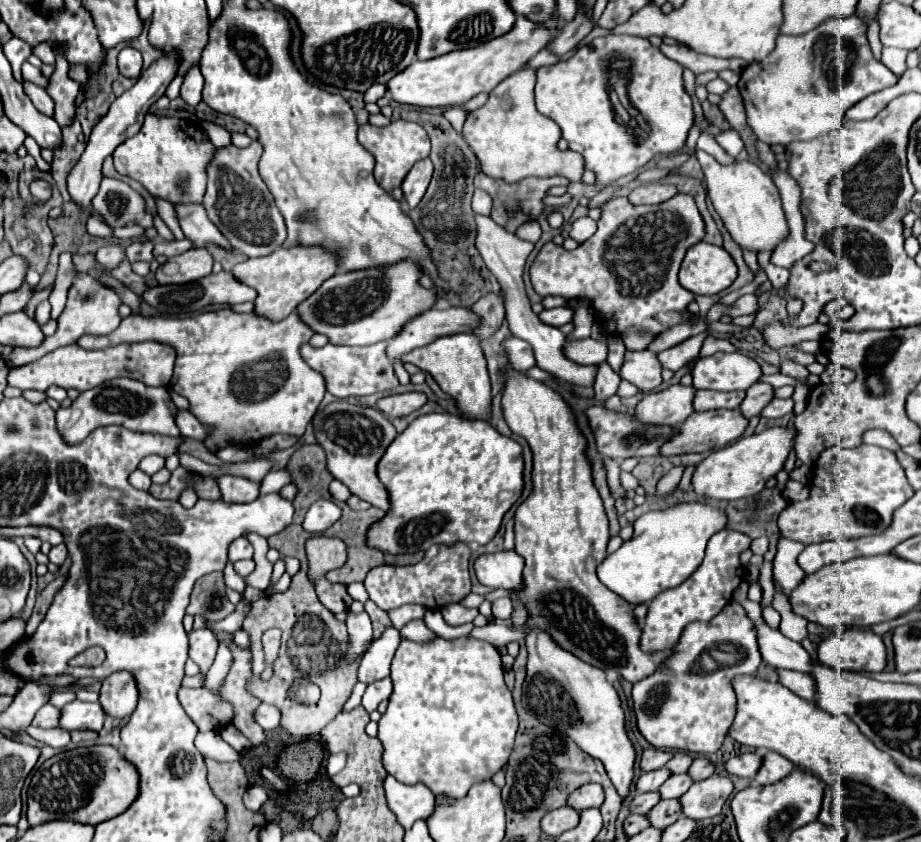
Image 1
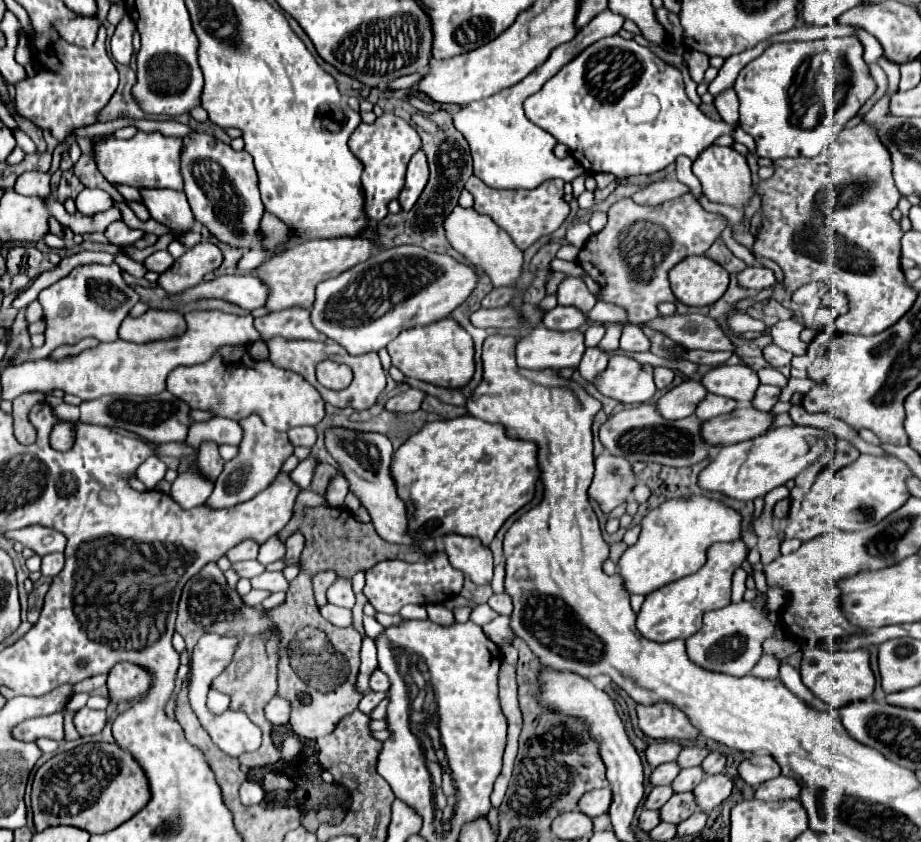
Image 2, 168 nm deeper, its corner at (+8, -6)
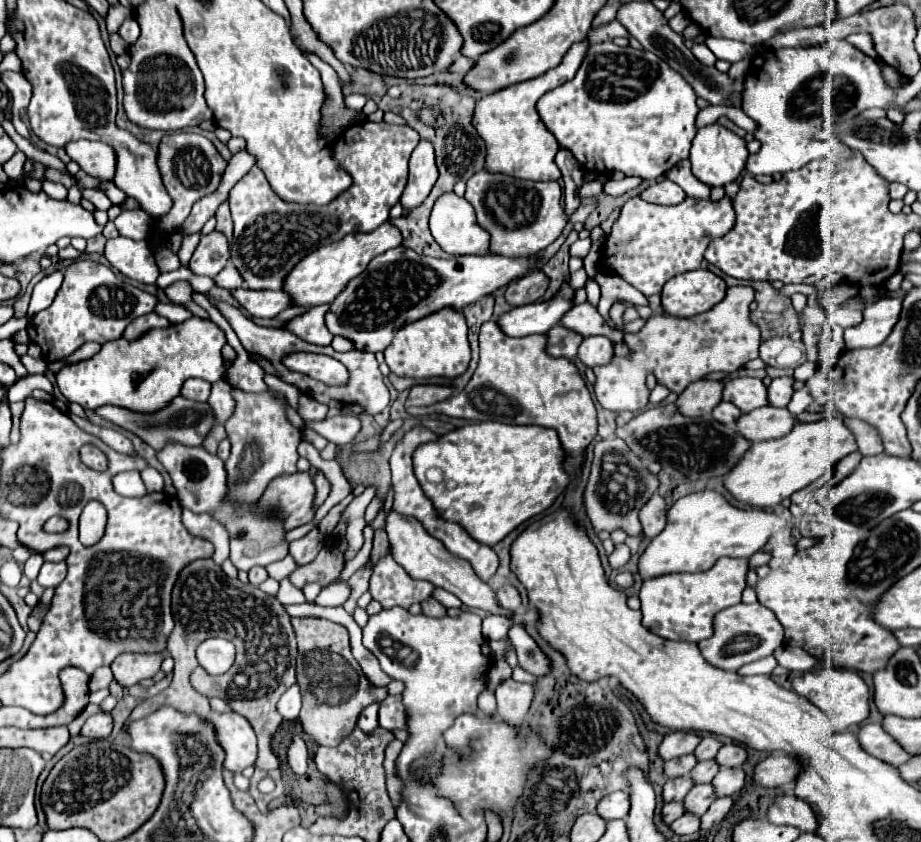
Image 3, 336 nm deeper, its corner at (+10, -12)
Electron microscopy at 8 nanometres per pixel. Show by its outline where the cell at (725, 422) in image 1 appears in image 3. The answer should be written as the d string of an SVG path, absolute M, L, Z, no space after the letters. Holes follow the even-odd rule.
M762 406L748 414L742 414L736 422L738 432L748 438L750 442L782 438L786 436L796 424L796 416L788 408L774 408Z

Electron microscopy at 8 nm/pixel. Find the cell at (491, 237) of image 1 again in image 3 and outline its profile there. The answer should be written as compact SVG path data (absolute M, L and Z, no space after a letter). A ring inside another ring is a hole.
M446 192L434 202L434 208L430 214L430 232L432 232L434 240L440 244L440 248L452 256L490 254L488 252L490 236L486 234L486 230L482 230L478 226L476 216L474 216L474 208L464 198L456 196L454 192Z

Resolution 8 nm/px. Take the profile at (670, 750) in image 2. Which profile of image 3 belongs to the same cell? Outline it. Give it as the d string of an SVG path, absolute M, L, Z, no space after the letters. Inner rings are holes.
M672 732L664 738L658 752L664 760L672 760L672 758L694 752L694 748L700 744L700 740L702 738L696 732Z

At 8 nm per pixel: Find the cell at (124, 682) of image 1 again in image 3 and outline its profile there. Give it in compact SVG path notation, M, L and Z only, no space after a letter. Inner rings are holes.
M124 652L112 662L114 678L124 686L130 688L138 684L142 678L152 678L164 660L164 652L156 654L136 654L136 652Z

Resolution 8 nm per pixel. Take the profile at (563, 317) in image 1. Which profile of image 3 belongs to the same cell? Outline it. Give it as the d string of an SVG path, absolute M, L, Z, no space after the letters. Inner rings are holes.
M590 302L584 304L576 304L560 322L564 328L578 332L580 336L594 336L594 334L602 334L608 336L612 342L622 342L624 332L622 330L612 330L602 316L598 314L598 308L592 306Z

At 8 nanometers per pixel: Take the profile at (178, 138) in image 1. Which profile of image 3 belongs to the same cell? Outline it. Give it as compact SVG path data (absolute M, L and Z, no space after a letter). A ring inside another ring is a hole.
M78 140L74 144L66 144L66 154L74 160L86 174L98 180L112 180L116 170L116 156L110 146L104 142L86 142Z

